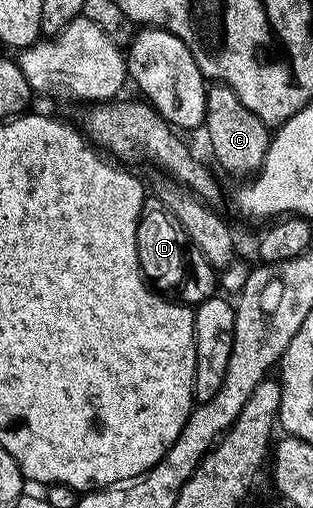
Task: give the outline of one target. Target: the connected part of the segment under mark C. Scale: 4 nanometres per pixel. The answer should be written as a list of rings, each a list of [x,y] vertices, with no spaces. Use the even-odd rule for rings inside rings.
[[[220,83],[208,86],[205,94],[205,124],[203,133],[209,136],[209,145],[213,148],[213,157],[229,173],[245,179],[256,174],[269,150],[271,129],[243,103],[239,103],[239,95],[231,91],[231,87]]]

